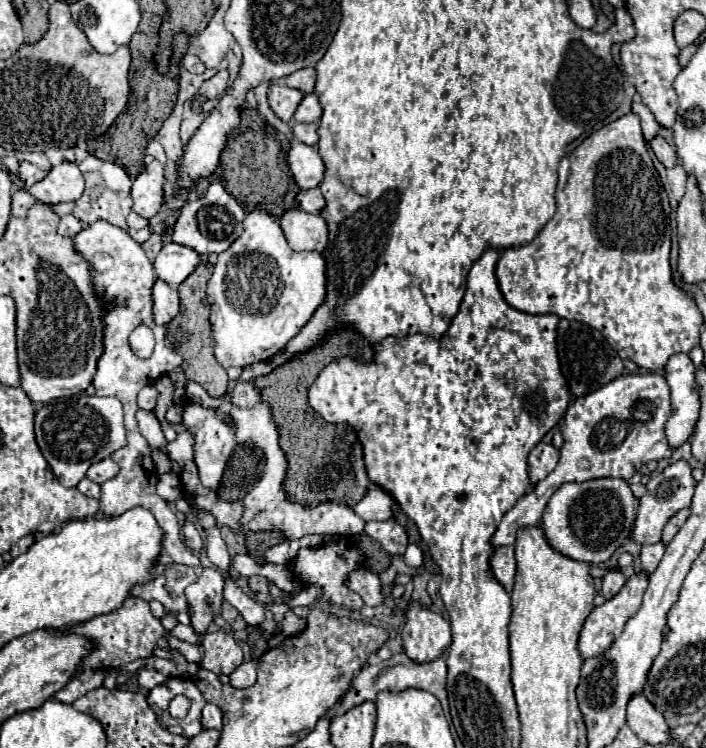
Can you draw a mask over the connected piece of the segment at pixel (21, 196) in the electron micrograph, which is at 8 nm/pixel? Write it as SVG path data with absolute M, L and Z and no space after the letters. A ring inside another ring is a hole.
M16 189L16 191L12 193L12 215L14 215L14 217L24 217L26 211L28 211L34 203L36 203L36 199L34 199L28 191Z

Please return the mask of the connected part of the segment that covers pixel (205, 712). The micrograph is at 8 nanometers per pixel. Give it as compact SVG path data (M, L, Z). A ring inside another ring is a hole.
M206 703L206 707L202 709L202 725L204 729L222 729L222 711L212 705L212 703Z

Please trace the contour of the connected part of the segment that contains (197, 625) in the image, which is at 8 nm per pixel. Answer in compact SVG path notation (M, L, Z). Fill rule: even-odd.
M202 569L198 579L184 589L192 629L202 635L208 625L222 613L224 577L218 569Z

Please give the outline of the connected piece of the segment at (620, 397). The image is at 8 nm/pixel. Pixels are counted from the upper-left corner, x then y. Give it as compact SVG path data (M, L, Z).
M632 373L622 375L602 389L578 397L566 411L562 423L564 445L556 469L540 483L534 485L518 503L502 517L496 533L492 535L492 547L514 545L516 529L538 525L542 513L562 483L588 481L600 477L630 479L648 461L668 459L674 449L668 445L664 425L670 417L670 391L668 383L658 373Z

